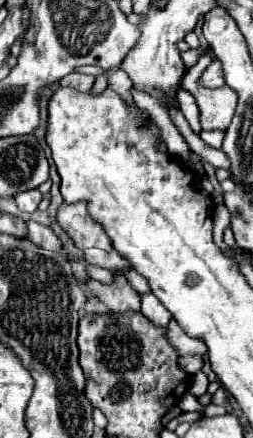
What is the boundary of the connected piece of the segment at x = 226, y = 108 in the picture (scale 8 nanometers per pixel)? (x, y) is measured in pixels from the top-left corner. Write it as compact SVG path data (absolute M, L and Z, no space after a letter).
M202 54L200 60L190 70L186 70L180 86L196 98L196 104L200 108L202 130L226 130L236 110L236 92L232 92L228 86L222 86L218 90L200 88L200 72L210 64L210 60L210 56Z

